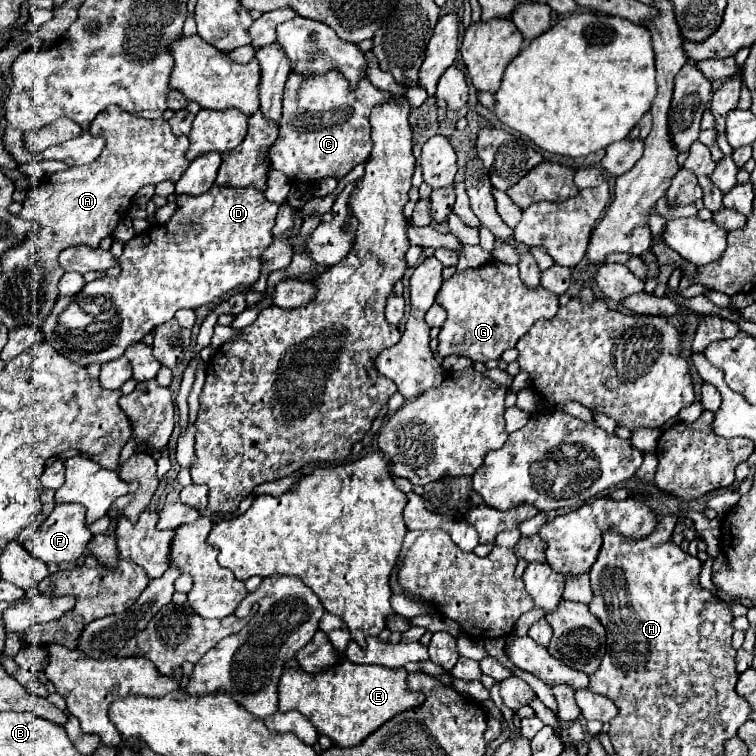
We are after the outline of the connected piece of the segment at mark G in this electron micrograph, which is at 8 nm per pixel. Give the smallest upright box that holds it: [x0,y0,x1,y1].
[436,260,558,362]

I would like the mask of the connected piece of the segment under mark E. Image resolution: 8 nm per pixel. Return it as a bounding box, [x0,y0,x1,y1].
[278,658,424,748]

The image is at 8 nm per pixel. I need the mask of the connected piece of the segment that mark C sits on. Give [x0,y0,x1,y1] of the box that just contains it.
[270,72,392,186]

